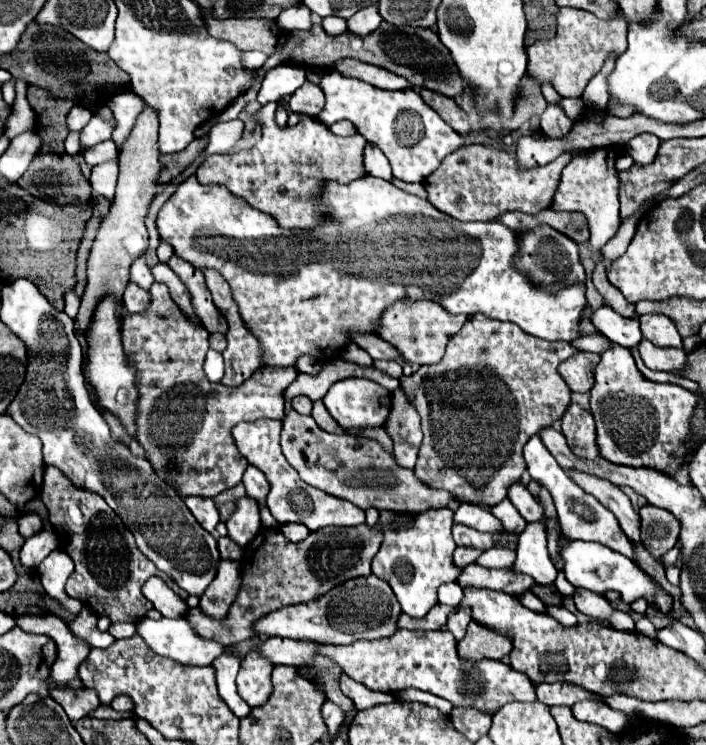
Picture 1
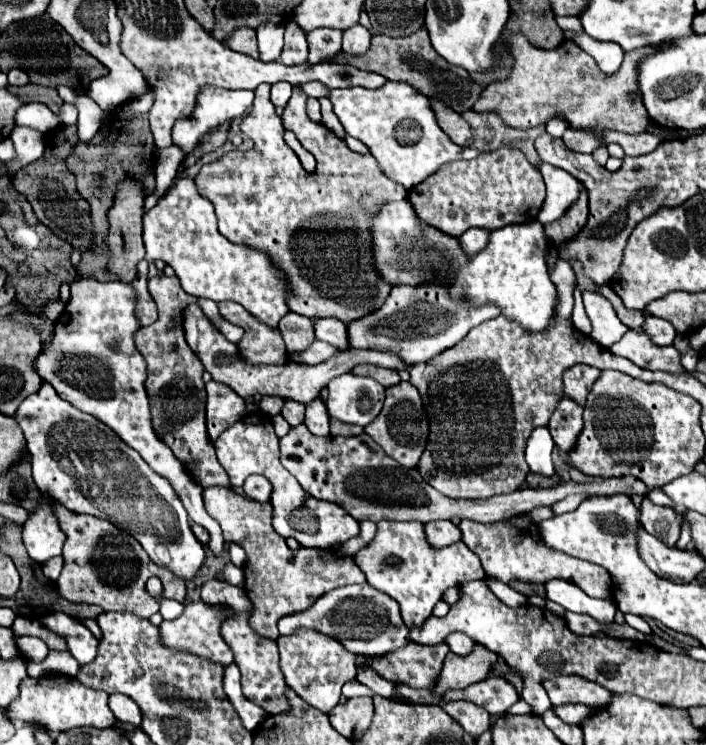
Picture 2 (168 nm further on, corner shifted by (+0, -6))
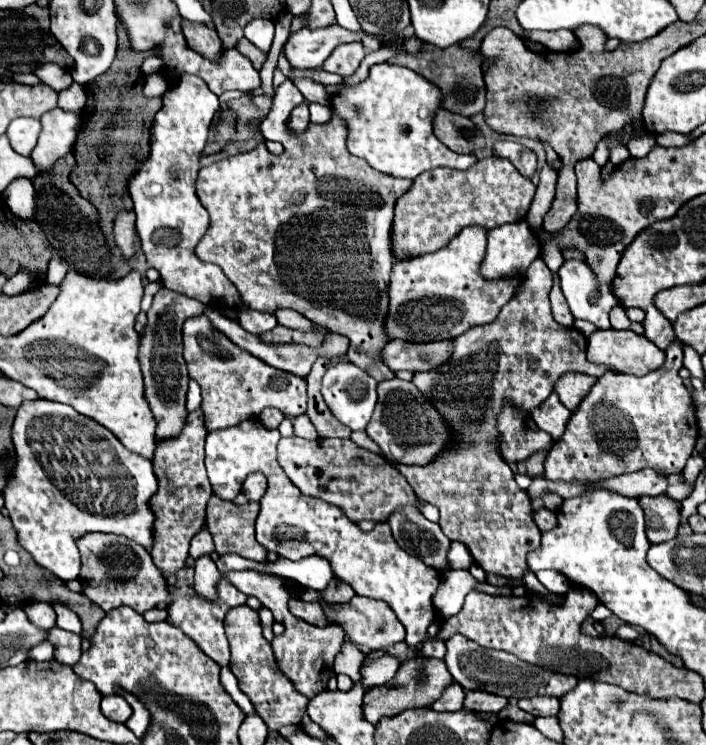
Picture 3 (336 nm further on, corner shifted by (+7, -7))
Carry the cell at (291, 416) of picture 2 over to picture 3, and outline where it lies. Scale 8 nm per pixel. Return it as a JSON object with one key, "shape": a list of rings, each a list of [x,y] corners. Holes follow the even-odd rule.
{"shape":[[[265,409],[261,415],[259,415],[259,421],[267,427],[267,429],[277,429],[279,423],[283,421],[283,415],[277,411],[277,409]]]}

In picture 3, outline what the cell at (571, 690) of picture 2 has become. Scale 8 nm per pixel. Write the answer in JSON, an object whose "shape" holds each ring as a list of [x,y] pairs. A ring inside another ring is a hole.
{"shape":[[[453,635],[445,643],[447,643],[445,665],[447,665],[449,673],[453,675],[453,679],[465,691],[487,691],[487,693],[493,693],[493,695],[503,695],[507,699],[523,699],[523,697],[535,697],[535,695],[561,697],[577,685],[575,675],[547,671],[543,667],[523,663],[521,659],[517,659],[511,653],[481,647],[475,641],[463,637],[463,635]]]}

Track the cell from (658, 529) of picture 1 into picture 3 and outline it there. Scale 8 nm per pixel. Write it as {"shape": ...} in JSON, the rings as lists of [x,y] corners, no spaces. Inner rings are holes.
{"shape":[[[669,495],[657,497],[641,497],[639,499],[645,519],[647,519],[647,539],[651,543],[669,541],[677,535],[677,527],[681,521],[681,505]]]}

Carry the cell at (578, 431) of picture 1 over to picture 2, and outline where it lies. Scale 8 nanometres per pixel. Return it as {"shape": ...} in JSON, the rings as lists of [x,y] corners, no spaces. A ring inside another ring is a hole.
{"shape":[[[562,398],[550,418],[548,430],[562,452],[574,450],[578,434],[582,434],[582,406],[570,398]]]}

